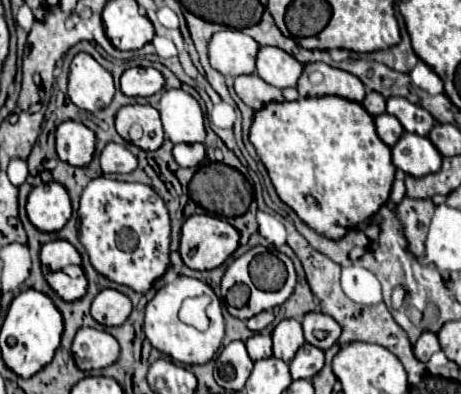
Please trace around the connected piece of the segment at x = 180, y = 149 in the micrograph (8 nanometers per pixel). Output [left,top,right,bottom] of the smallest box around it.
[173,143,207,167]

